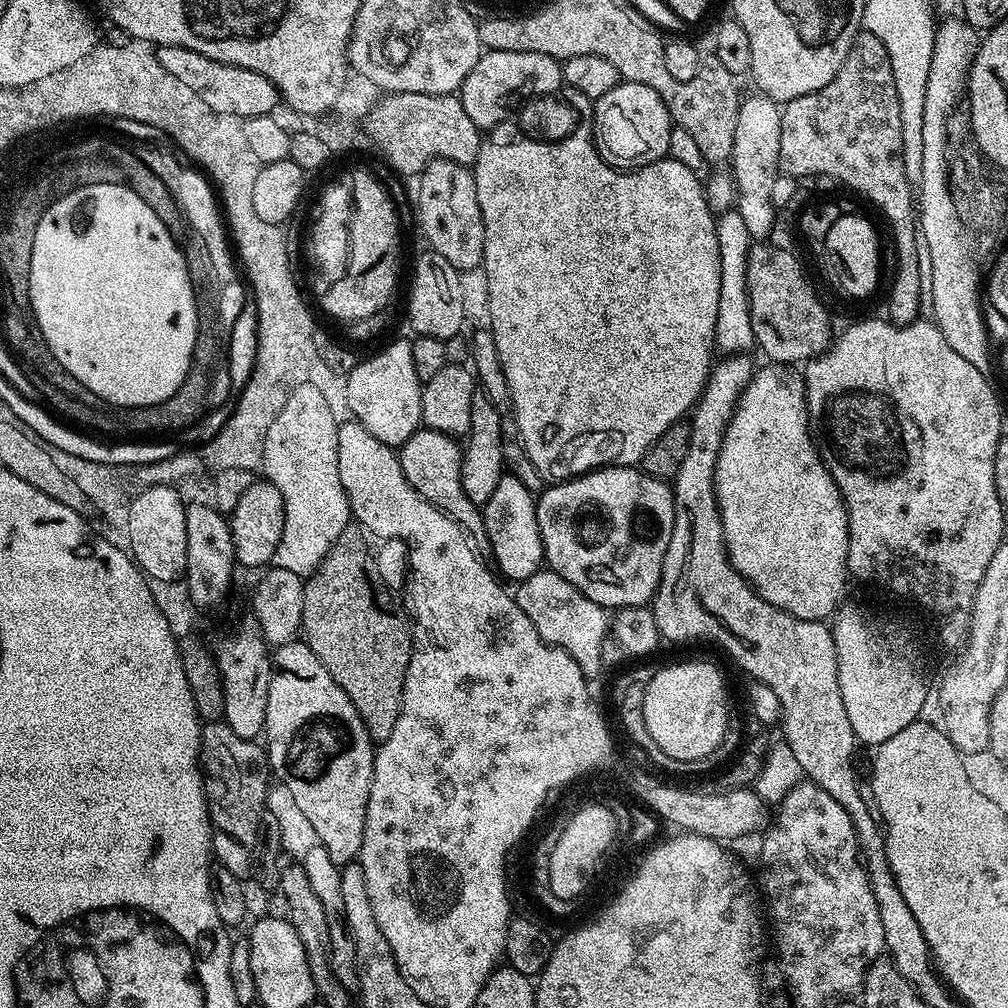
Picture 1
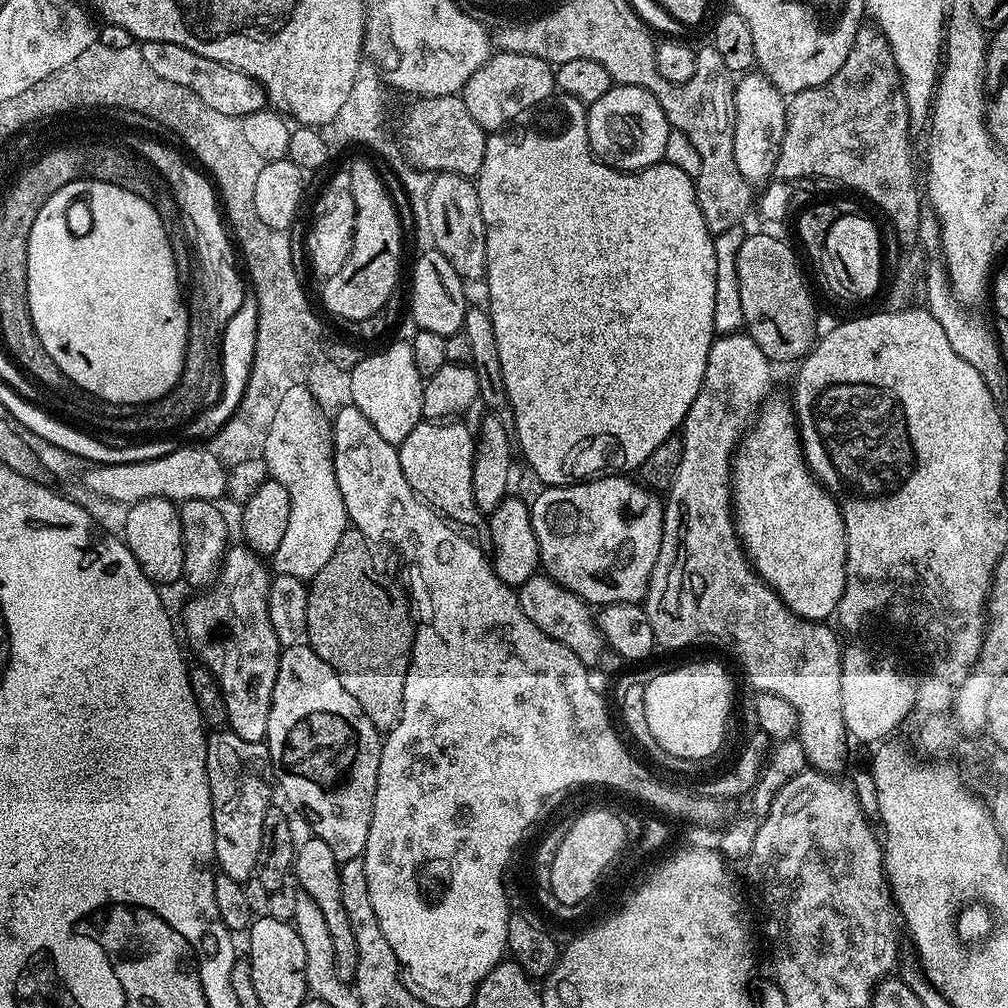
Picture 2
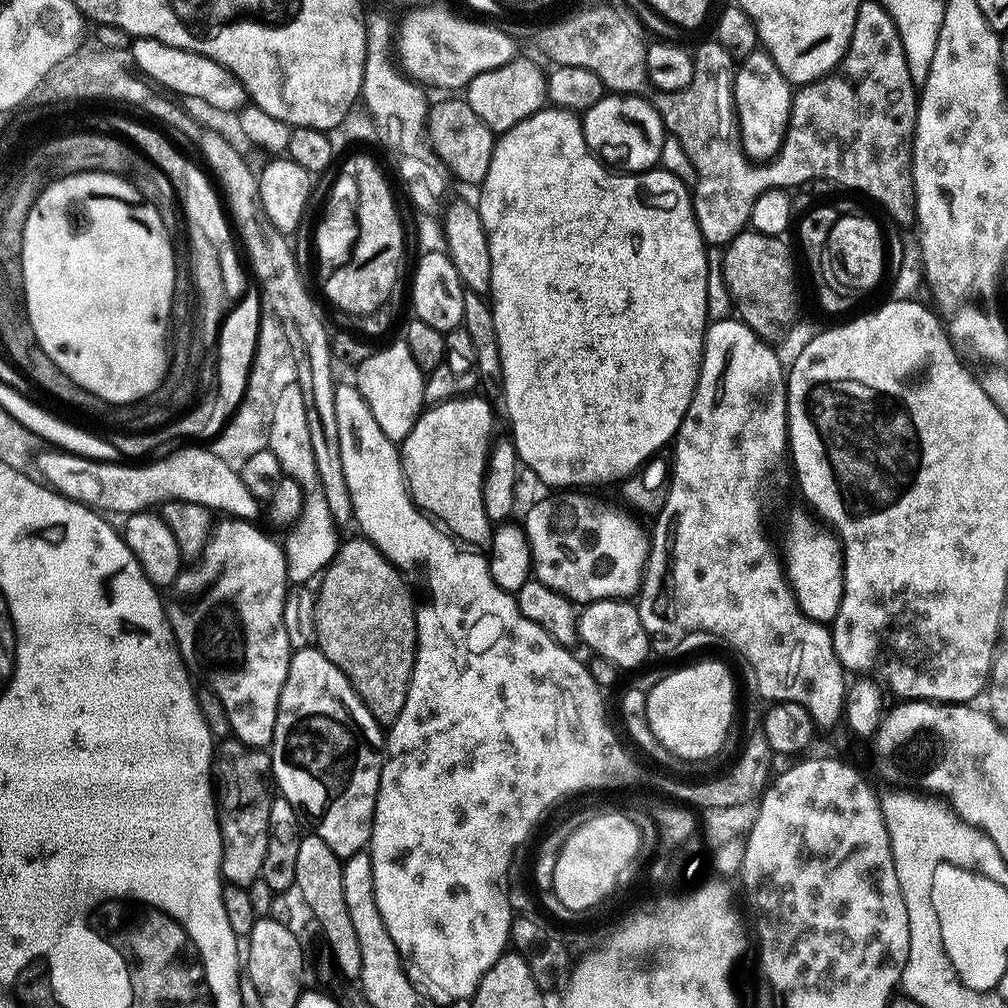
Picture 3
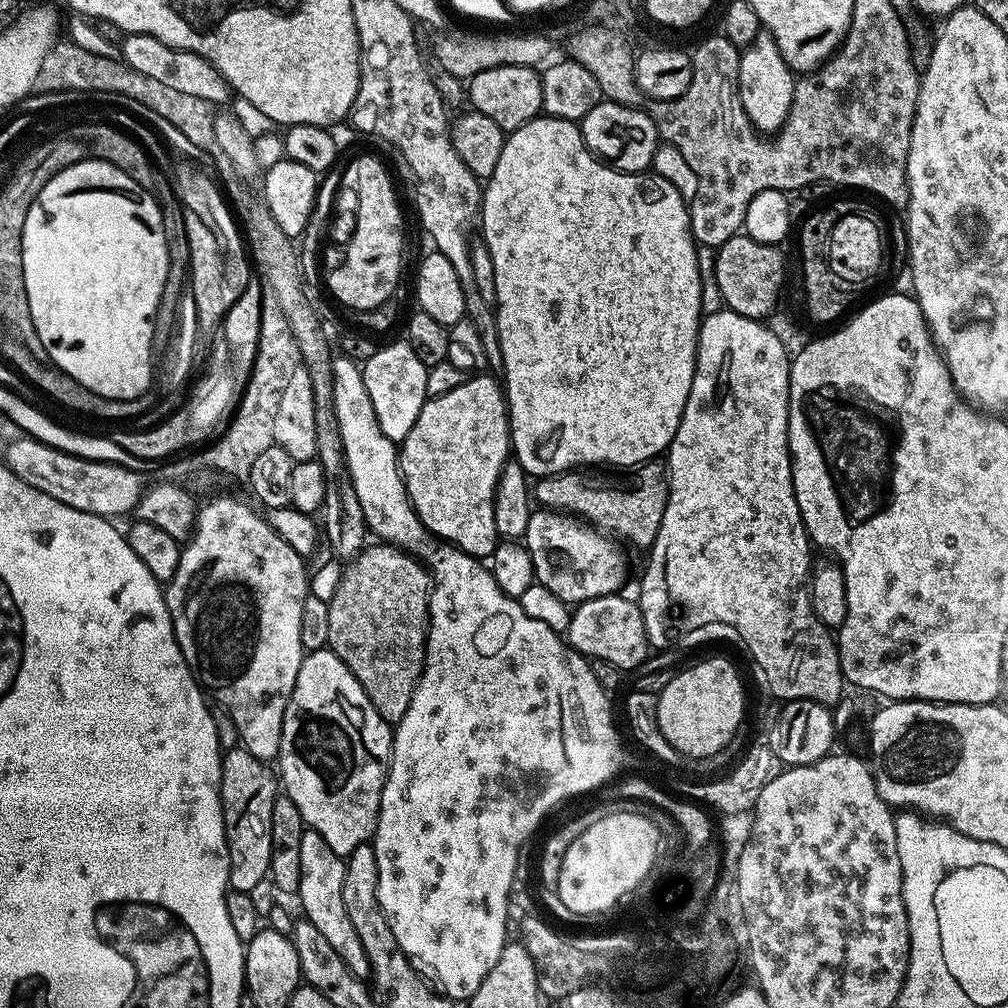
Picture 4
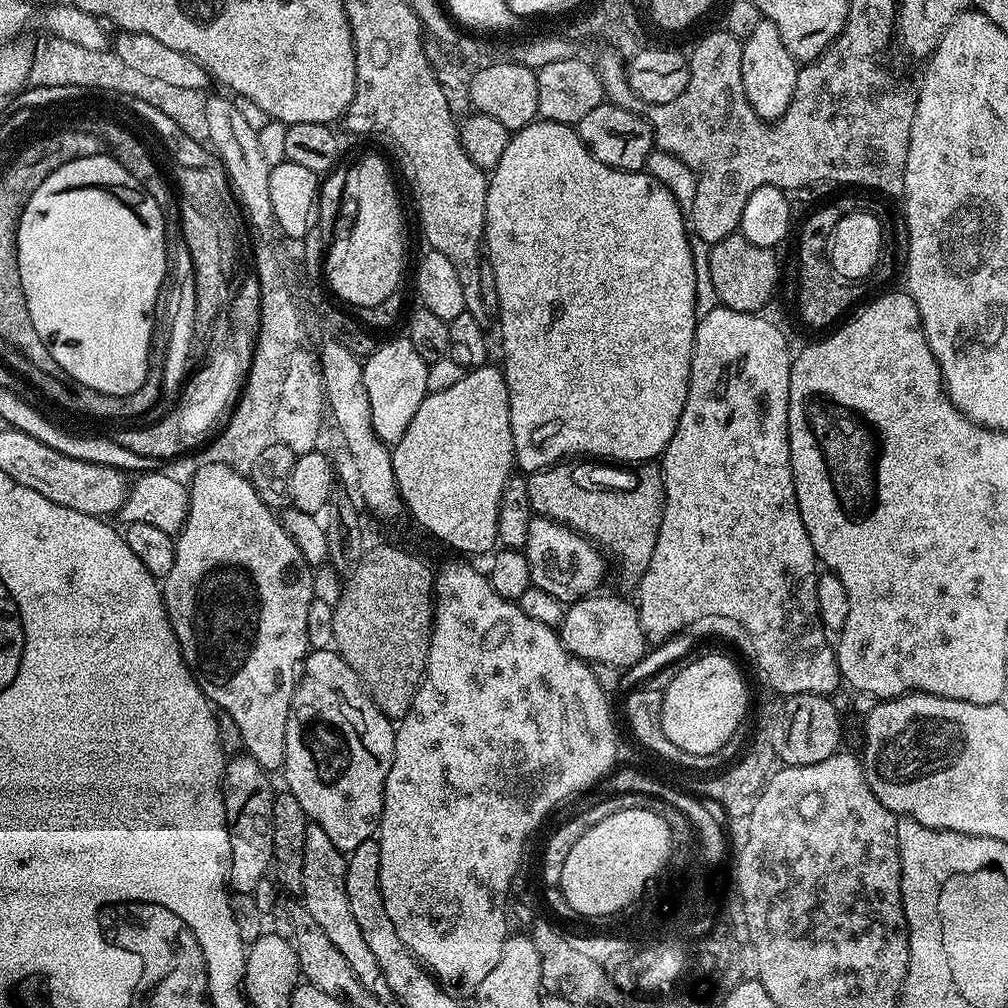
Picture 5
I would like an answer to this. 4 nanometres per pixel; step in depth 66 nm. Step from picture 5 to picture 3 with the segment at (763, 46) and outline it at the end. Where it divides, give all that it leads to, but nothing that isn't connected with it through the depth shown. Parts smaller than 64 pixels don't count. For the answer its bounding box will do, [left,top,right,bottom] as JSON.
[733,50,792,162]

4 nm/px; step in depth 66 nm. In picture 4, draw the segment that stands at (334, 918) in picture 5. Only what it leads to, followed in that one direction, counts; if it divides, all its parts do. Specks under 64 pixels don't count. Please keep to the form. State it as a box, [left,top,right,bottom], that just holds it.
[298,830,369,978]

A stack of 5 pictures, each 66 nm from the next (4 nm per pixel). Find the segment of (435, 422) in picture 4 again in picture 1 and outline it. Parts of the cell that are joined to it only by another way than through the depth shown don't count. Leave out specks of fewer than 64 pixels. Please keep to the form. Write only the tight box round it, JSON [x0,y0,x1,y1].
[398,427,492,558]

